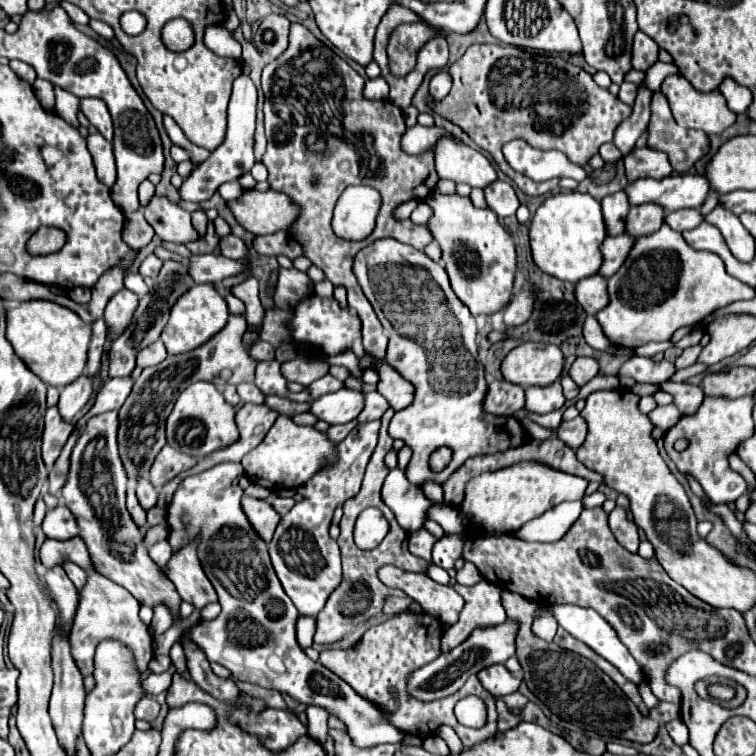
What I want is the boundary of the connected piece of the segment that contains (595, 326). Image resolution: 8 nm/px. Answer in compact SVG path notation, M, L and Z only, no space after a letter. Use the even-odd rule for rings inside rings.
M593 316L585 320L582 333L586 342L594 349L611 354L617 348L605 337L599 322Z

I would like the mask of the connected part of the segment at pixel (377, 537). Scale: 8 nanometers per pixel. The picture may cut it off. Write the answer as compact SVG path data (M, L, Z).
M365 509L355 523L355 543L361 549L373 549L387 535L389 523L379 509Z

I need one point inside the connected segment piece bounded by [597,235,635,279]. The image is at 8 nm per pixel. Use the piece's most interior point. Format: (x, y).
(614, 249)

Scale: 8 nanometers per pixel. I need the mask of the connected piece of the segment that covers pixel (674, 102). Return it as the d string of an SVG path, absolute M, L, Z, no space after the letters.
M669 75L661 83L661 93L667 95L675 121L685 129L699 129L699 131L705 131L707 135L717 135L717 133L723 133L727 127L731 127L737 119L737 115L727 107L725 97L719 89L709 91L709 93L695 91L695 87L683 75Z

